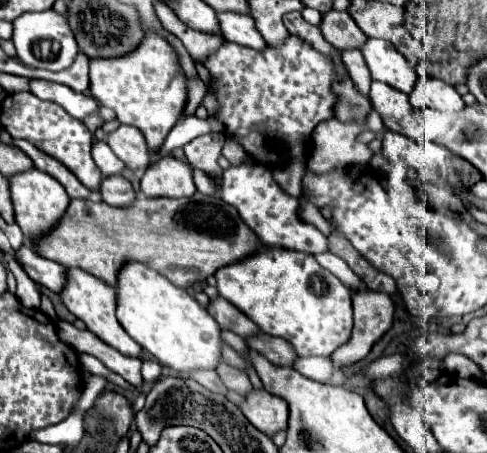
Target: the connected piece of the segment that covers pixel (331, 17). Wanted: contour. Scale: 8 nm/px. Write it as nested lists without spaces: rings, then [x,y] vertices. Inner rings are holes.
[[[337,10],[327,12],[323,16],[323,22],[319,28],[321,28],[325,40],[341,52],[351,50],[351,48],[361,50],[361,46],[365,44],[365,34],[353,22],[349,12],[337,12]]]

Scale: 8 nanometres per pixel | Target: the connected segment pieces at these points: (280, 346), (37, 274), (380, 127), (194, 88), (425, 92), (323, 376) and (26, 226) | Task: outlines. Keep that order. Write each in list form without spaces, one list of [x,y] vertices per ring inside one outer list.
[[[259,332],[257,336],[247,338],[247,344],[249,344],[249,348],[261,352],[267,360],[271,360],[277,366],[291,368],[293,362],[297,360],[297,356],[293,354],[293,346],[277,336],[269,336],[269,334]]]
[[[29,246],[17,250],[17,260],[21,262],[29,278],[33,278],[33,282],[49,288],[51,292],[61,292],[65,288],[65,278],[67,278],[65,266],[47,260],[43,256],[37,256],[35,250],[31,250]]]
[[[371,110],[371,114],[369,114],[369,118],[367,118],[369,122],[367,122],[367,128],[371,130],[371,132],[375,132],[377,134],[377,138],[381,138],[383,136],[383,132],[387,130],[385,128],[385,124],[381,122],[381,118],[379,118],[379,114],[375,112],[375,110]]]
[[[187,80],[189,84],[189,100],[187,100],[187,106],[185,106],[185,112],[191,114],[195,112],[195,108],[199,106],[199,102],[203,100],[205,96],[205,84],[199,80],[199,82],[193,82],[193,80]]]
[[[431,76],[419,78],[413,92],[409,94],[409,100],[415,108],[433,108],[433,110],[451,110],[451,112],[465,110],[465,102],[461,94],[453,86]]]
[[[299,358],[293,366],[297,372],[301,372],[303,376],[317,380],[317,382],[329,382],[331,376],[337,372],[337,366],[333,364],[331,358]]]
[[[29,170],[23,174],[15,174],[9,178],[9,184],[11,184],[15,220],[19,228],[23,230],[25,242],[31,248],[35,248],[35,244],[61,222],[71,198],[65,194],[65,188],[55,178],[49,178],[49,174],[41,174],[41,170]]]

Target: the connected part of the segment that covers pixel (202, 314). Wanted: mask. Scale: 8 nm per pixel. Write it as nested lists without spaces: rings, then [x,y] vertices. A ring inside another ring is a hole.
[[[129,262],[119,272],[117,320],[161,366],[183,376],[191,376],[197,370],[217,370],[219,362],[223,362],[223,338],[217,320],[185,290],[171,284],[155,270],[149,270],[145,264]]]

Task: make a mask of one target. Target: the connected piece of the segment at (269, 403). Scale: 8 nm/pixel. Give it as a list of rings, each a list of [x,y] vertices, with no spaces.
[[[253,390],[239,408],[245,414],[245,418],[267,436],[287,430],[289,422],[287,404],[265,390]]]

